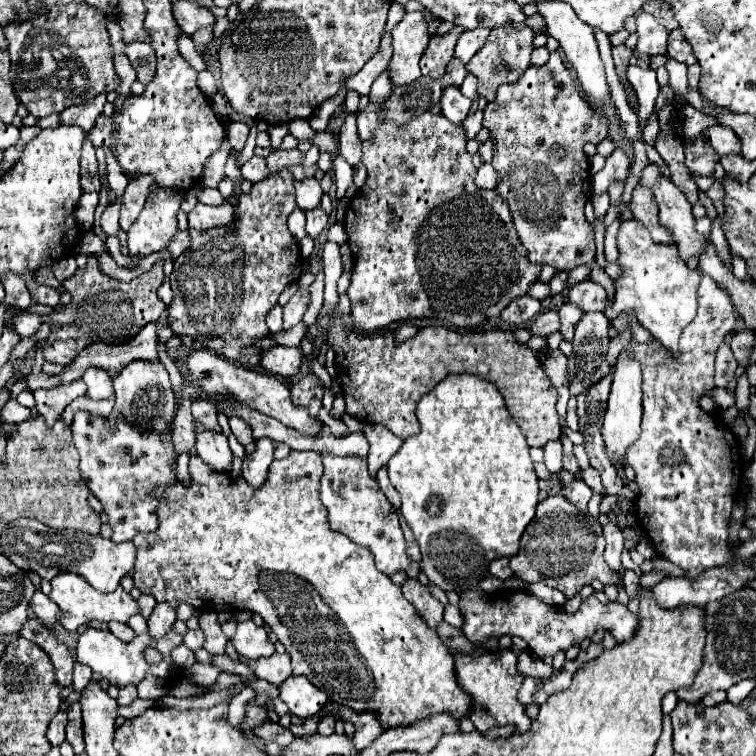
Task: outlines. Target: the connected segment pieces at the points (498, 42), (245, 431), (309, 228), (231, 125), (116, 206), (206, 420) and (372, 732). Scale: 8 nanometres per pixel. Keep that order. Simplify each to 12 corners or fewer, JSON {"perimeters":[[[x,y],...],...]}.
{"perimeters":[[[526,24],[490,32],[468,62],[478,94],[498,86],[530,66],[534,32]],[[230,418],[230,428],[236,440],[246,446],[252,442],[248,422]],[[318,206],[306,212],[306,234],[320,236],[328,214]],[[226,122],[228,142],[242,150],[250,134],[246,122]],[[122,194],[104,210],[100,226],[106,236],[118,236]],[[208,400],[192,404],[192,416],[206,428],[220,430],[218,412]],[[354,712],[356,748],[370,746],[386,728],[374,712]]]}

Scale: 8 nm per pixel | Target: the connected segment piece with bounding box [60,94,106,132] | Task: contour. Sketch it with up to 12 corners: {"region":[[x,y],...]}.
{"region":[[106,94],[72,104],[60,124],[80,124],[88,132],[102,114]]}

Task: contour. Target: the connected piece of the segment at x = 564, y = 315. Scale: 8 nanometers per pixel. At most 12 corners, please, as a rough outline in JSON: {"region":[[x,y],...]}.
{"region":[[564,302],[558,310],[560,332],[572,340],[574,328],[584,314],[582,308]]}

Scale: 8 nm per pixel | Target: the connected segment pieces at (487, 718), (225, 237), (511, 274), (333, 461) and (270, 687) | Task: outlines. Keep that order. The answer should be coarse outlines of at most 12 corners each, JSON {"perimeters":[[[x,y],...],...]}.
{"perimeters":[[[456,654],[456,678],[472,698],[480,732],[530,730],[518,702],[516,656]],[[288,170],[190,230],[168,322],[260,368],[266,314],[302,276]],[[430,110],[364,142],[358,330],[470,328],[538,280]],[[320,452],[332,530],[388,576],[412,558],[366,458]],[[246,680],[256,690],[254,706],[278,698],[278,688],[266,680]]]}

